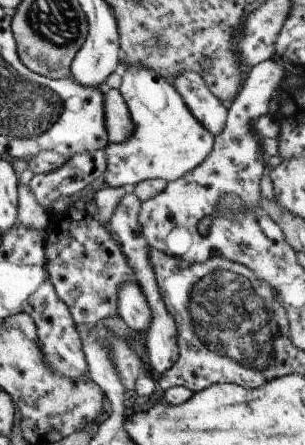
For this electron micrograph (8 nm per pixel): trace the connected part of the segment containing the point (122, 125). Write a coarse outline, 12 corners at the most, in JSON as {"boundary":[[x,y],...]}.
{"boundary":[[104,88],[109,143],[125,141],[132,121],[118,89]]}

